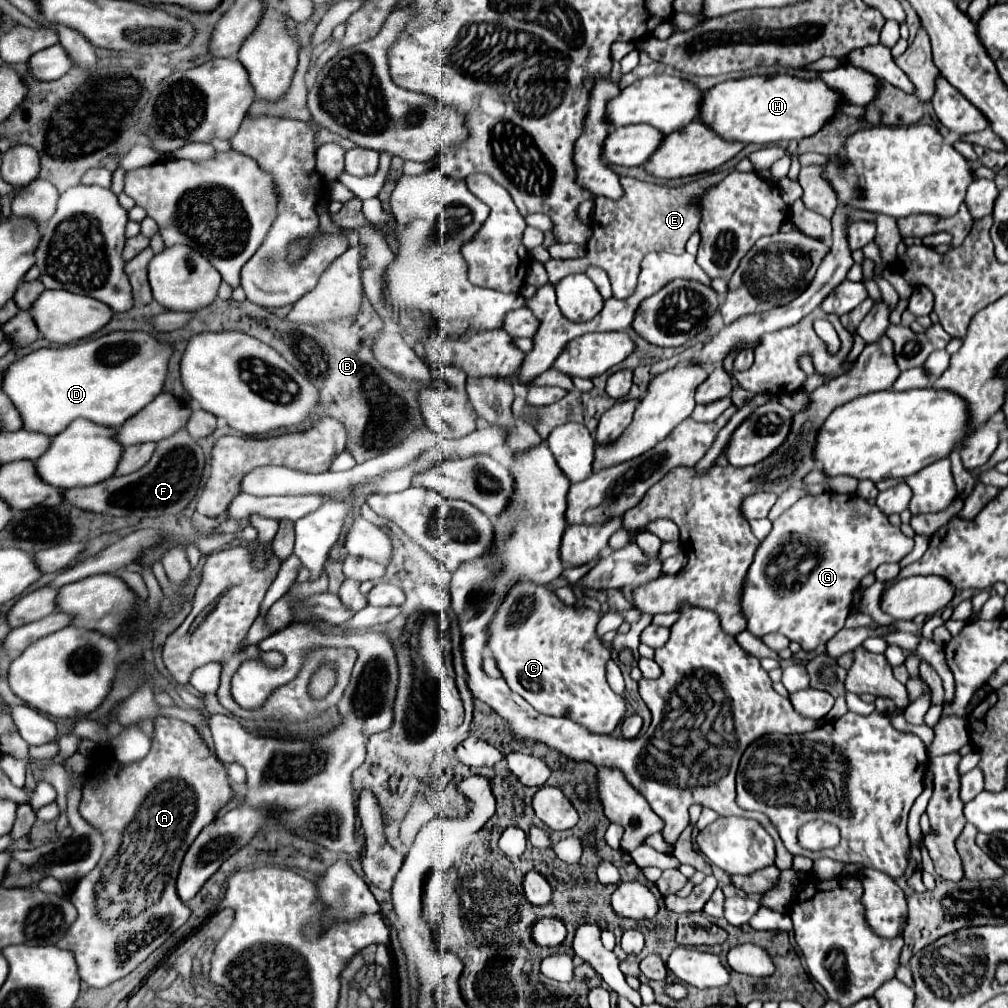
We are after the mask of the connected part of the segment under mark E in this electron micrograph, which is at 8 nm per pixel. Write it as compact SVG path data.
M713 172L701 180L693 180L685 186L679 188L665 188L657 184L647 184L639 182L633 178L621 178L625 196L617 202L607 200L607 198L597 198L595 200L595 210L593 218L589 222L591 226L591 238L589 238L589 250L587 256L577 258L577 260L549 260L545 262L549 280L557 284L561 278L575 274L575 272L585 272L589 266L599 266L601 270L607 272L611 286L613 286L613 296L615 298L627 298L635 292L637 288L637 276L639 276L639 264L645 254L649 252L673 252L673 254L683 254L685 252L685 242L689 236L697 230L701 222L701 210L697 200L717 182L721 182L725 172Z

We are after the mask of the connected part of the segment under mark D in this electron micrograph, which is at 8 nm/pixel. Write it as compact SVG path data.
M113 332L87 342L35 350L13 362L3 372L1 388L17 408L23 428L27 432L41 432L45 436L55 436L59 434L59 430L63 430L63 426L67 426L67 422L73 422L75 418L85 418L99 426L117 428L127 418L135 416L141 408L145 408L157 394L161 394L167 376L169 356L171 348L167 344L153 340L145 332Z

